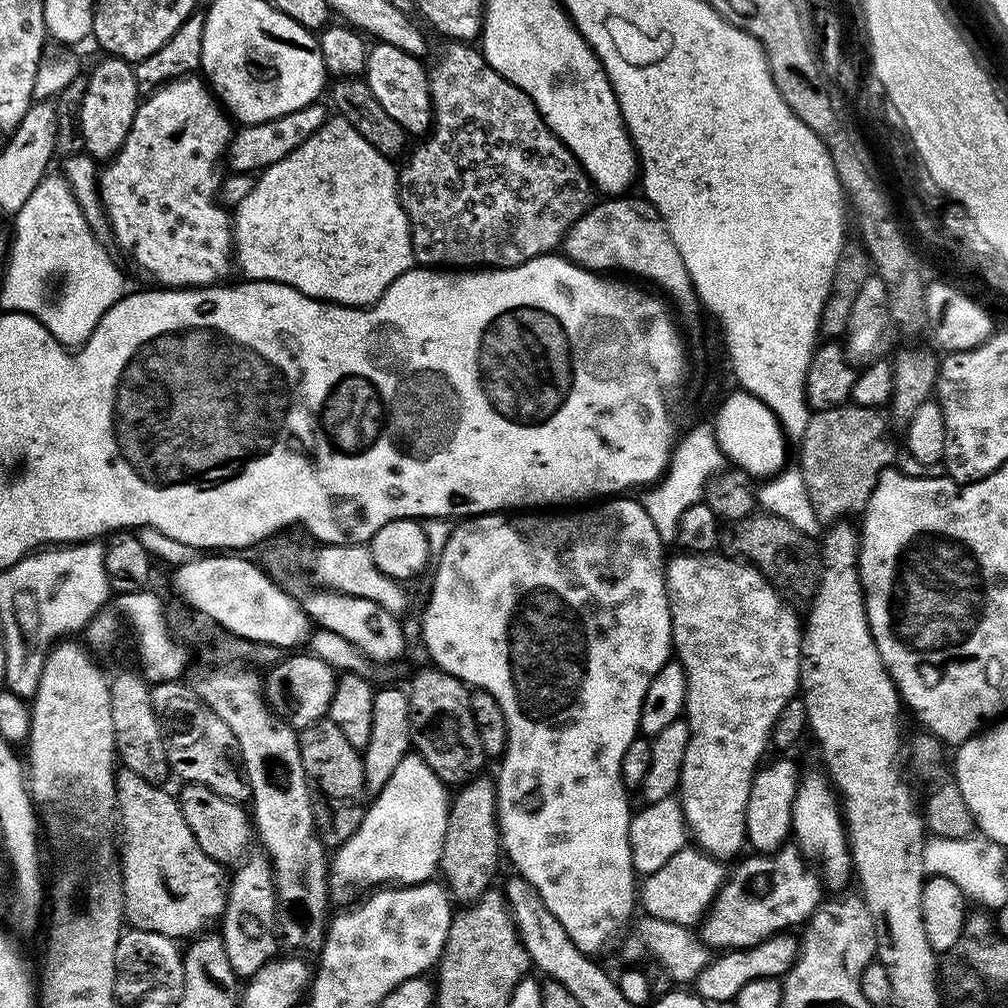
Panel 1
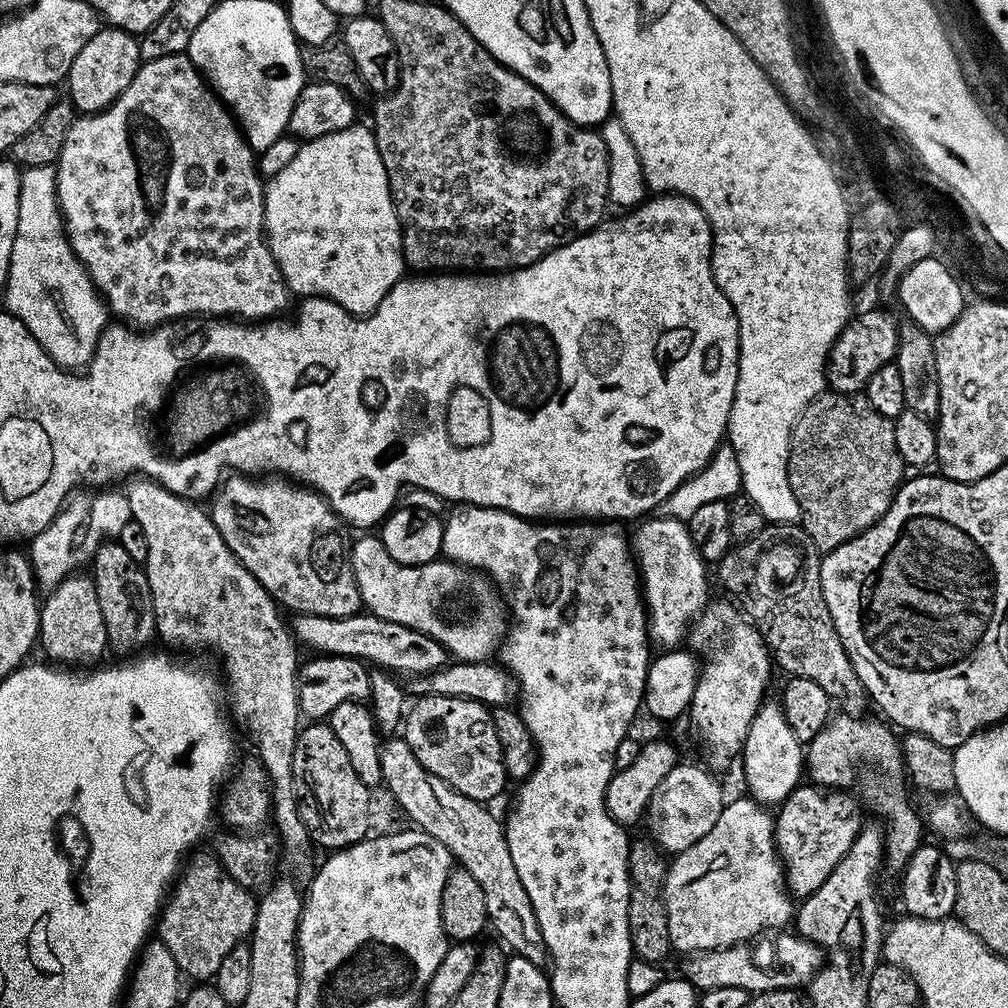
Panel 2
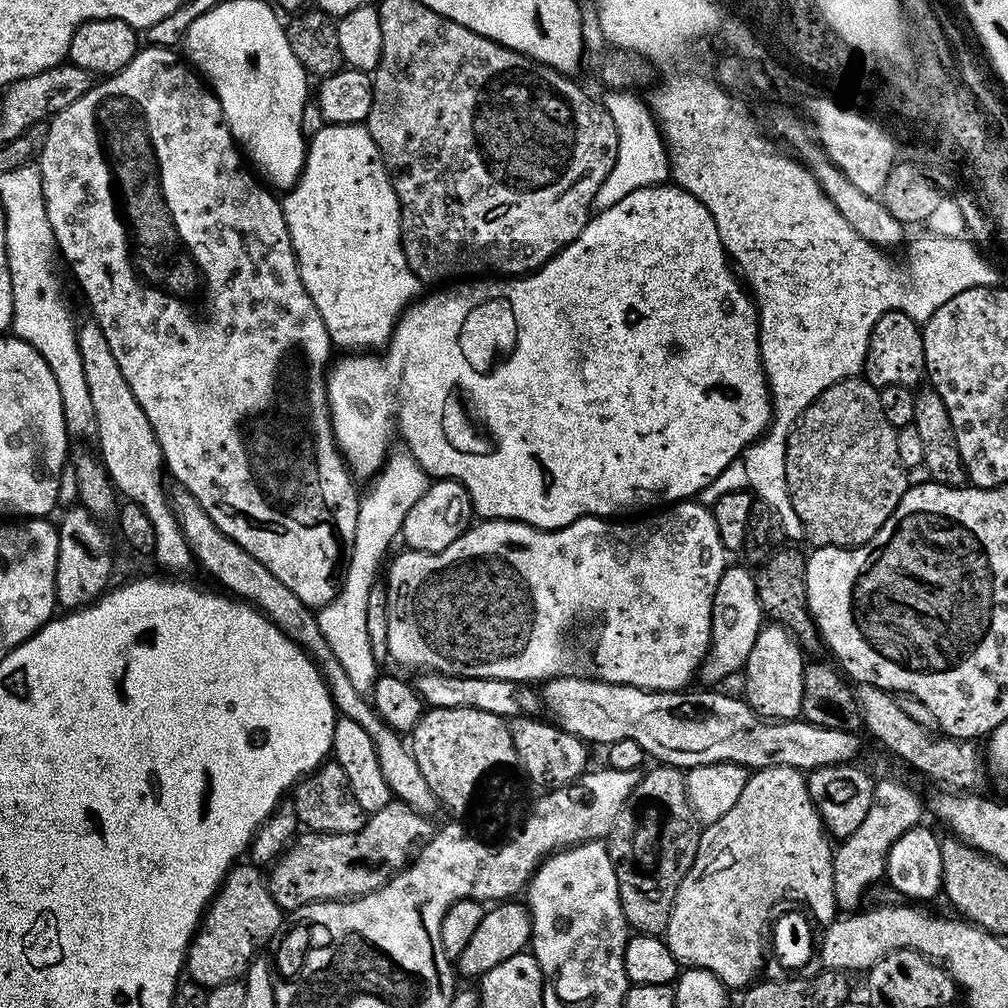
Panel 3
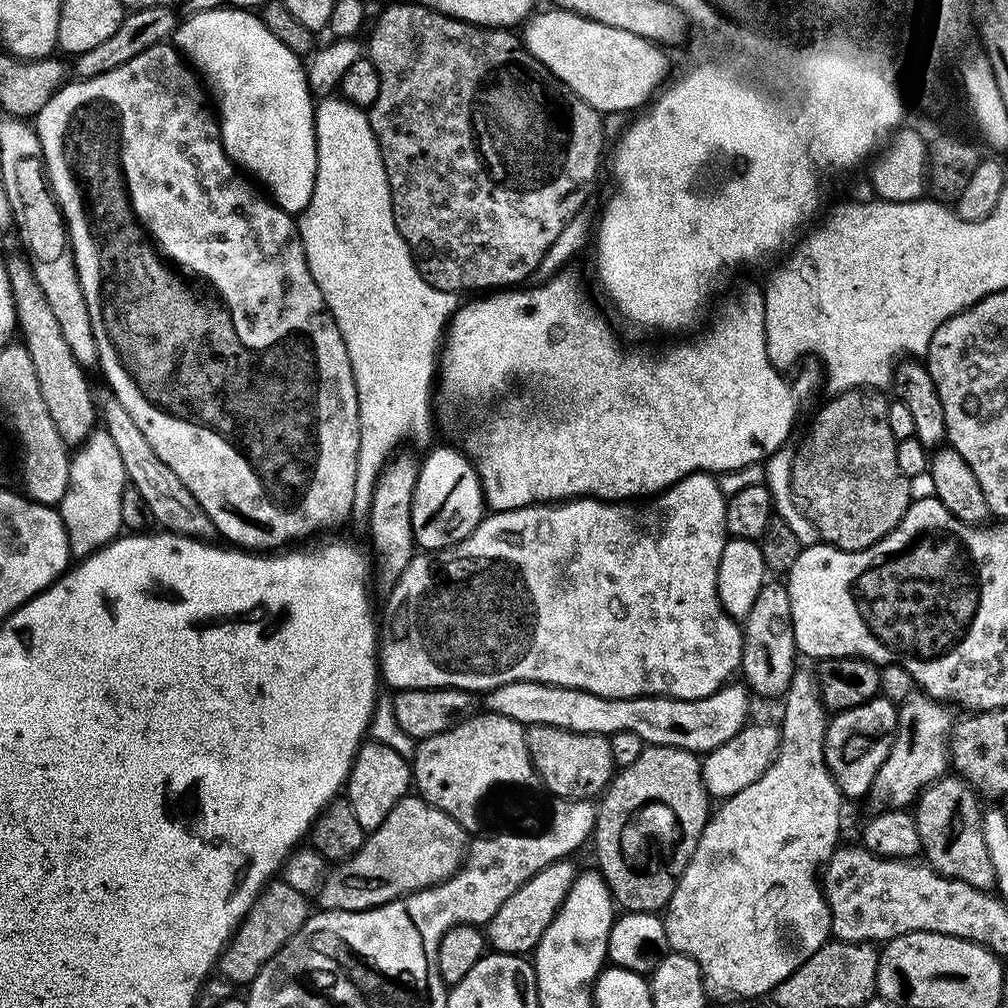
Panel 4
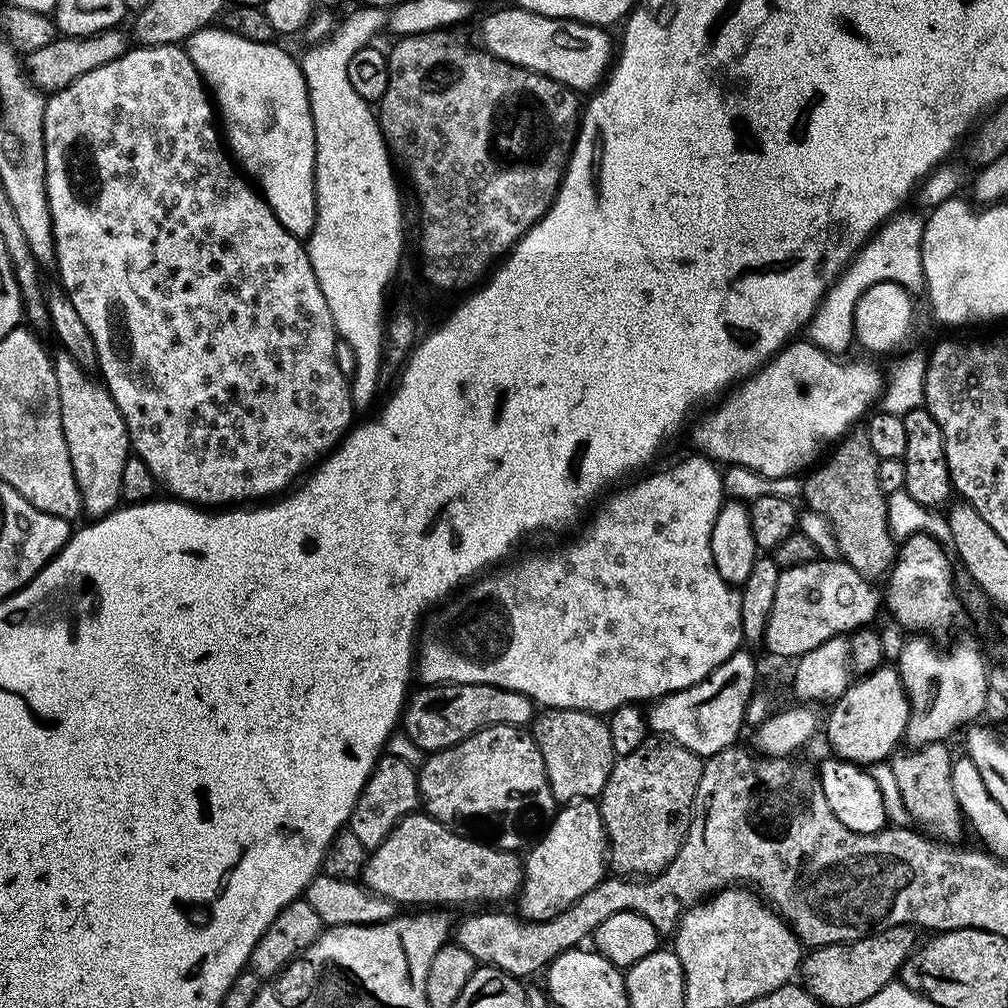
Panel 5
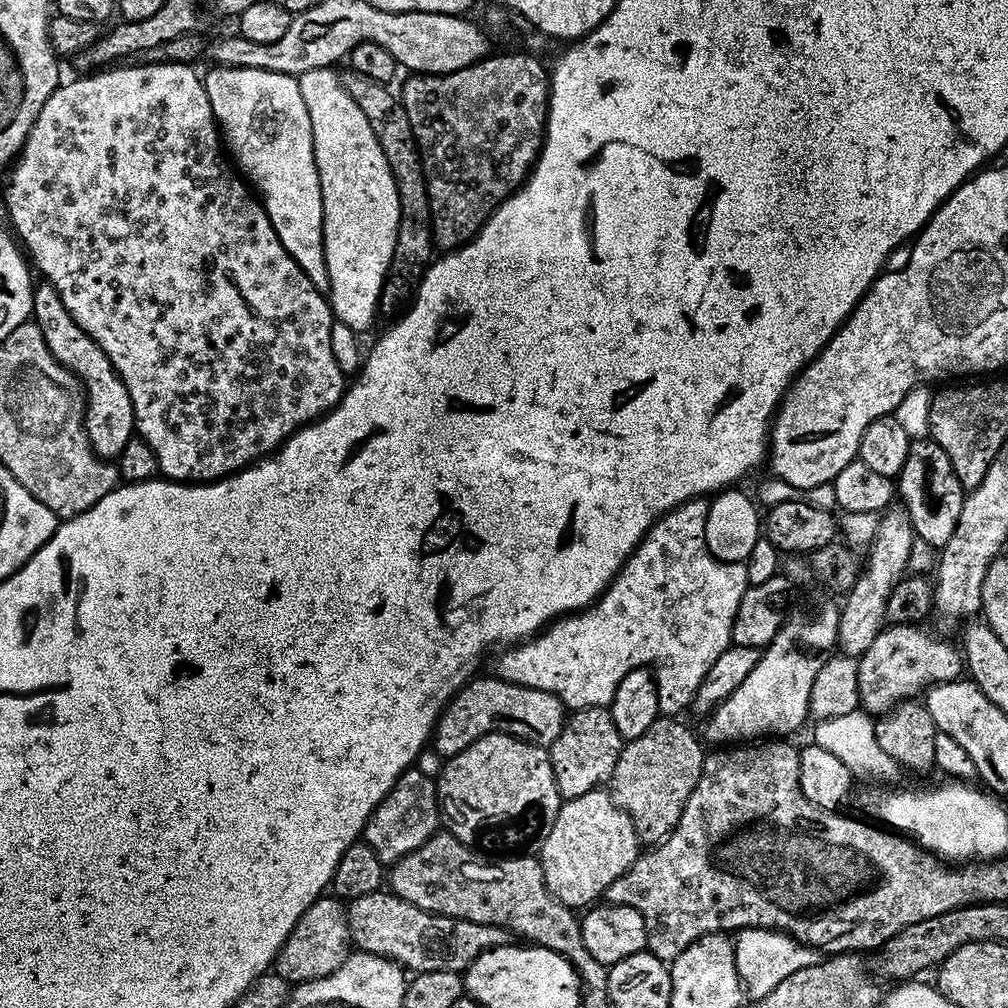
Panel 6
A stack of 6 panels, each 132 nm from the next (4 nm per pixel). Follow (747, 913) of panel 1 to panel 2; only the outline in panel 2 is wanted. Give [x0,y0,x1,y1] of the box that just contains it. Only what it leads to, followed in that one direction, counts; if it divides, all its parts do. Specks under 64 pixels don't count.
[774,782,866,898]

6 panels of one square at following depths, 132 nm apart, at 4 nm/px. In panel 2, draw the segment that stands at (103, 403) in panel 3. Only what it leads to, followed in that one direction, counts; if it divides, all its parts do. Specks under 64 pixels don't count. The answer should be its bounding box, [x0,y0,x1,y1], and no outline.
[126,478,310,860]

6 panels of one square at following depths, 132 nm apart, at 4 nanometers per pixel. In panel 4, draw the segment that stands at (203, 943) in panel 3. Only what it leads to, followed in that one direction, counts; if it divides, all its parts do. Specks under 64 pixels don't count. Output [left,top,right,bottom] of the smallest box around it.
[218,878,310,986]

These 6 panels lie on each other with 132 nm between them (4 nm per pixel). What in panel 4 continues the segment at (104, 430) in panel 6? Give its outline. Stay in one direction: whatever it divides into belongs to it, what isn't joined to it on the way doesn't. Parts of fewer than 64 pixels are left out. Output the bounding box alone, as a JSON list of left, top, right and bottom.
[58,430,128,558]

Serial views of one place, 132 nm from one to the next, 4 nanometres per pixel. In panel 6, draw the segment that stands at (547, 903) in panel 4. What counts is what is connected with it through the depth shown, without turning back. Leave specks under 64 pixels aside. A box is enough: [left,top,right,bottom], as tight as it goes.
[538,790,641,910]

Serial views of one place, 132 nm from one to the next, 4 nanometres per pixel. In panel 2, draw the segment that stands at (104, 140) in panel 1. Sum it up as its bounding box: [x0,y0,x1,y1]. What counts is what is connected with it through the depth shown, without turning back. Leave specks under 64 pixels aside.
[66,26,142,114]

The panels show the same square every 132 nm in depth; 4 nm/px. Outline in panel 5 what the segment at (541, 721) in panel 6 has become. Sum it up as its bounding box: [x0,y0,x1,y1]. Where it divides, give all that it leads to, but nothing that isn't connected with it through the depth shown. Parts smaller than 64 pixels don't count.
[402,684,534,754]

